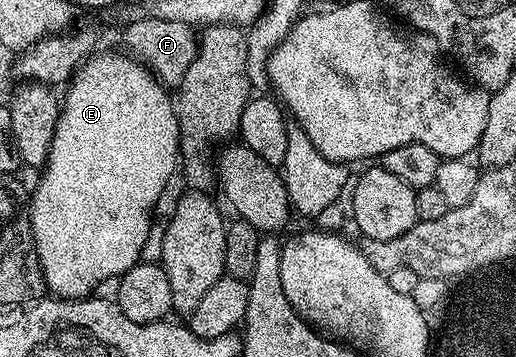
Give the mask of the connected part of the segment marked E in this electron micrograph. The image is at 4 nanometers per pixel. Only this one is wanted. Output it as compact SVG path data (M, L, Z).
M97 52L88 58L67 86L68 94L63 94L62 108L58 127L54 131L54 139L50 147L48 164L39 174L40 182L30 193L30 212L32 214L32 238L36 244L36 254L40 266L44 269L44 284L49 294L60 299L79 299L97 292L103 281L119 279L130 267L134 267L143 258L144 244L152 226L152 218L162 191L169 188L172 172L177 172L180 157L180 119L177 106L168 98L169 90L161 85L156 74L131 55L120 53Z

